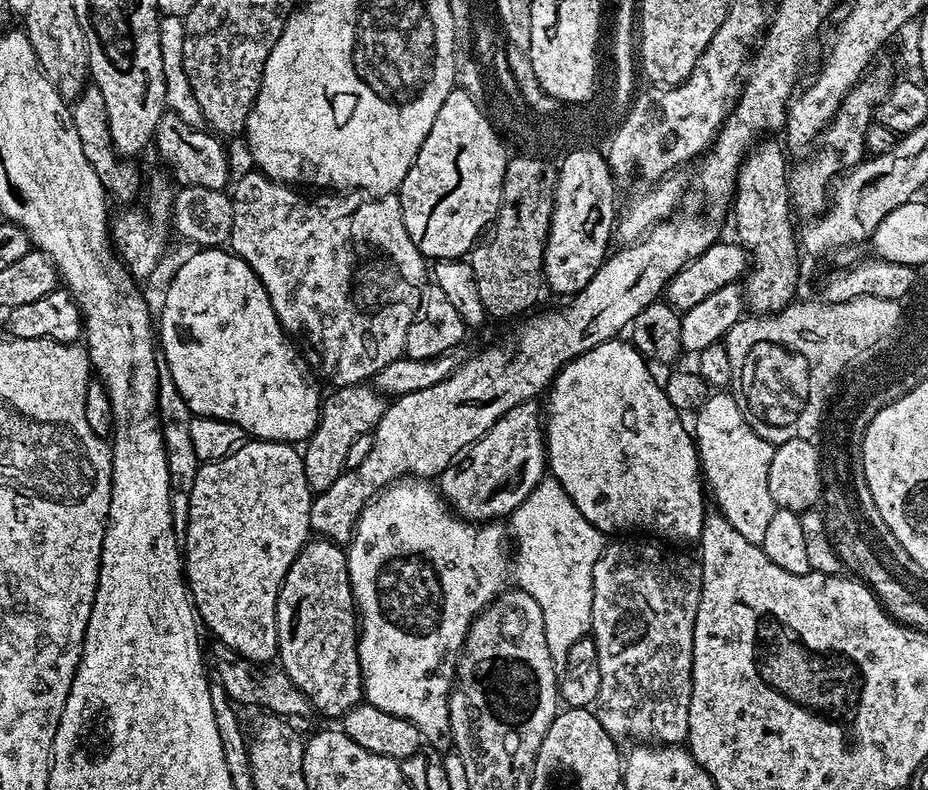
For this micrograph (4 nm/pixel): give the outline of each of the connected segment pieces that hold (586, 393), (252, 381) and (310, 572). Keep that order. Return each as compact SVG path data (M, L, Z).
M617 338L615 340L607 340L606 342L602 342L598 346L594 346L594 350L590 350L586 354L582 354L576 360L571 360L564 369L562 369L557 375L555 380L552 381L550 387L547 389L546 397L548 396L548 408L546 404L546 468L547 471L550 473L550 476L557 480L561 484L561 493L565 496L569 496L572 500L572 504L574 506L578 506L578 510L584 515L585 518L592 523L593 526L596 527L602 533L611 534L611 532L644 532L649 528L650 531L653 532L656 537L659 538L661 541L664 540L692 540L692 542L699 541L700 535L702 534L702 530L704 529L704 518L706 515L706 509L704 509L704 492L706 496L706 488L705 485L702 483L701 476L702 476L702 456L701 453L698 451L698 444L692 441L692 436L690 433L684 429L684 424L682 421L681 413L676 411L676 407L672 405L670 402L670 398L666 398L666 394L664 393L664 389L662 387L661 381L658 379L655 380L652 377L652 372L650 369L649 361L645 359L644 355L639 352L639 350L629 342L627 339L624 338Z
M218 247L200 248L193 252L196 253L173 274L172 281L168 284L168 293L164 296L164 309L161 310L160 316L158 312L158 348L162 353L163 363L168 365L170 374L174 378L174 386L178 386L182 398L186 398L186 406L190 406L193 416L209 416L222 422L230 422L242 429L249 437L258 440L280 440L283 444L293 446L307 441L318 426L322 392L316 389L317 381L310 375L297 345L280 325L280 320L274 314L274 306L270 306L270 298L266 294L262 282L254 274L254 270L250 270L248 263L231 250Z
M323 538L309 539L301 552L294 558L294 562L282 582L280 593L278 594L278 602L276 603L276 650L279 667L290 678L290 682L294 682L294 686L298 686L298 690L302 690L302 694L306 694L306 698L312 703L313 709L317 713L321 712L324 716L343 718L352 708L364 700L364 682L362 680L362 670L360 669L360 659L358 658L358 609L350 586L348 553L341 545L335 544L333 540Z

